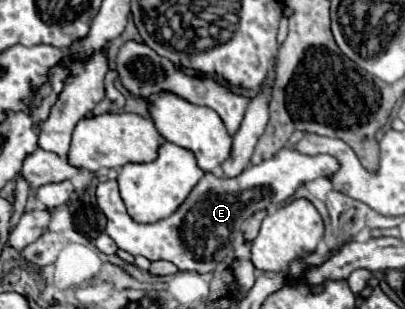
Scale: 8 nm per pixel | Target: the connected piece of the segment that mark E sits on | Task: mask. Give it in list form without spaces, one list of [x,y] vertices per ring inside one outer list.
[[[285,147],[271,159],[265,159],[259,165],[249,165],[243,175],[235,179],[223,179],[215,177],[213,173],[205,173],[175,215],[151,225],[131,219],[115,181],[97,185],[97,203],[107,215],[107,235],[117,243],[119,249],[129,251],[133,257],[143,255],[149,261],[167,259],[183,271],[209,273],[215,271],[215,267],[223,267],[223,263],[233,257],[233,241],[239,237],[243,223],[255,211],[285,203],[295,195],[297,187],[309,181],[319,177],[331,179],[339,167],[339,161],[331,155],[305,155],[297,149]]]

